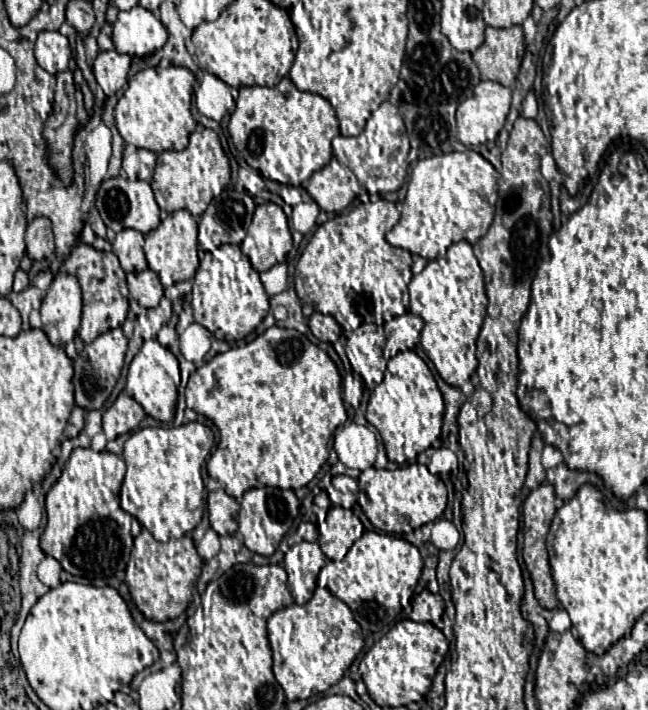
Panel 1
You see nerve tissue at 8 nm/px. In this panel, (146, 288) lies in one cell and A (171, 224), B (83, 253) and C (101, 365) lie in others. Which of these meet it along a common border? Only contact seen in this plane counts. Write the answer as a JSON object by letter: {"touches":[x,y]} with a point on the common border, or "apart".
{"A":{"touches":[157,276]},"B":{"touches":[127,285]},"C":"apart"}

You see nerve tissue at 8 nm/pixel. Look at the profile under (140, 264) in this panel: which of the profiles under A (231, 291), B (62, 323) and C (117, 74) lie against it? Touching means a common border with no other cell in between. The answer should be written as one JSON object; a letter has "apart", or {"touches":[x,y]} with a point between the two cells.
{"A":"apart","B":"apart","C":"apart"}

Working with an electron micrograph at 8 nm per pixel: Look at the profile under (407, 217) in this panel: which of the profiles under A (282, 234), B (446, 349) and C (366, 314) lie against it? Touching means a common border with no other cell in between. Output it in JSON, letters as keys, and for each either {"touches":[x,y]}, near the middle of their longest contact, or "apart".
{"A":"apart","B":{"touches":[451,245]},"C":{"touches":[391,229]}}

